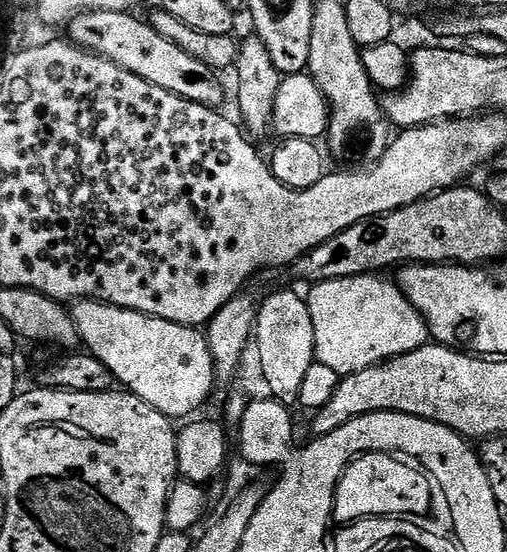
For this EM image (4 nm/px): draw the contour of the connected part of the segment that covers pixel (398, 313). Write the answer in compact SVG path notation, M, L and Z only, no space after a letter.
M381 275L363 277L344 277L319 281L312 286L309 293L309 321L313 324L313 349L316 360L327 363L331 371L340 377L363 371L372 365L380 365L392 357L415 351L430 340L429 325L421 312L406 299L401 286L392 280L384 281Z

